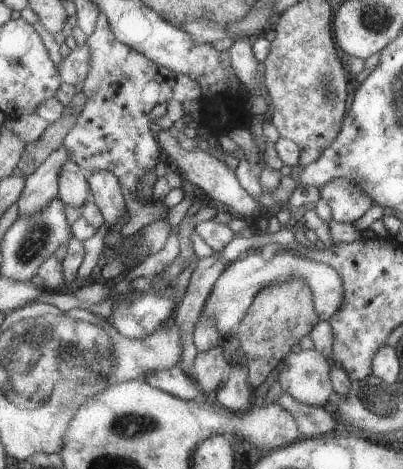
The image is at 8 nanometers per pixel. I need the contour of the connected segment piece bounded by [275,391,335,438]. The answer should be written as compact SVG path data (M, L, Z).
M285 391L275 402L292 414L293 420L295 420L295 424L304 438L330 434L335 428L335 421L323 407L314 407L297 402Z

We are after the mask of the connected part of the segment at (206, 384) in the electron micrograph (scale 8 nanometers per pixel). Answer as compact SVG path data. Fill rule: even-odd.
M221 346L213 347L207 352L198 352L194 360L192 376L205 392L214 394L219 383L225 379L228 360Z

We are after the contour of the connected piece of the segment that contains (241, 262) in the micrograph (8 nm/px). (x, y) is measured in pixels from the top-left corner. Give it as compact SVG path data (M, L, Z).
M283 250L279 254L274 254L269 260L263 260L258 252L249 252L228 263L211 286L211 292L205 298L201 316L207 316L209 320L213 320L217 334L225 339L225 336L237 327L241 317L247 312L247 307L251 304L253 297L263 286L267 286L271 282L283 282L289 278L305 280L305 284L311 290L313 309L319 321L329 320L341 308L343 286L341 286L341 278L337 272L326 264L308 258L299 258L293 252Z

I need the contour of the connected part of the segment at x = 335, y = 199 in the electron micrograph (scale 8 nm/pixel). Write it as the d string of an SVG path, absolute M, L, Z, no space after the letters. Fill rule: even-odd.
M335 178L320 187L319 191L330 208L331 220L337 222L353 222L374 204L355 182L345 178Z

